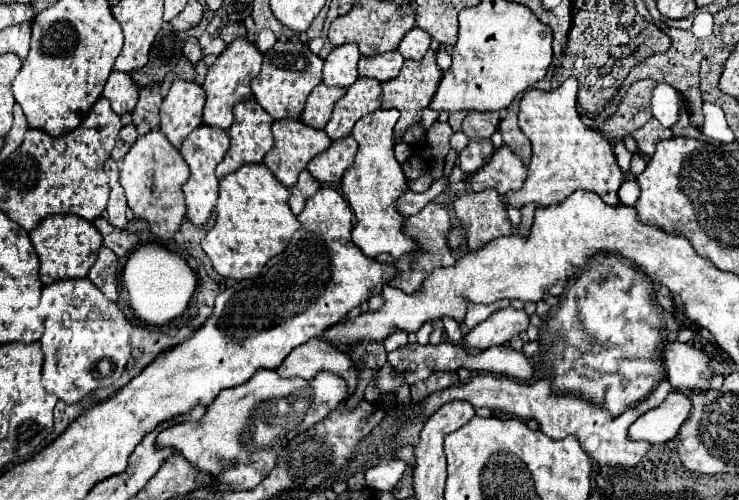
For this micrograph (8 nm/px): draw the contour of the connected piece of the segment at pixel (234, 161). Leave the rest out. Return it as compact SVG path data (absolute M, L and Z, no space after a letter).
M248 99L248 101L234 105L234 123L228 129L230 149L228 149L226 157L222 159L222 163L216 165L216 177L218 179L234 173L236 169L240 169L246 163L260 163L264 159L264 155L272 149L272 143L274 143L272 131L270 131L272 121L274 119L256 103L256 99Z

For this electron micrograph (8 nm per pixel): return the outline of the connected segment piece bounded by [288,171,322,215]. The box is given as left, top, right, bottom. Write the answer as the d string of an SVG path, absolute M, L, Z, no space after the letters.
M302 171L300 177L298 177L298 183L290 189L290 199L288 199L288 205L292 209L294 215L298 215L302 209L304 209L304 203L322 187L320 181L316 181L308 171Z

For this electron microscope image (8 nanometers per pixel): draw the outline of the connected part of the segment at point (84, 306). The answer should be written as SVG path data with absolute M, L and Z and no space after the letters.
M62 279L54 285L44 287L44 297L50 307L50 313L44 321L44 335L40 339L44 351L42 367L42 385L48 393L54 393L64 403L72 405L84 399L90 391L98 387L108 387L120 379L124 367L130 359L130 321L118 309L118 305L104 297L104 293L90 279Z

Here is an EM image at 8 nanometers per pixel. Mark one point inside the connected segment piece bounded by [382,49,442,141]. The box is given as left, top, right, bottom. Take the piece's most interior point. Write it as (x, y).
(410, 92)

